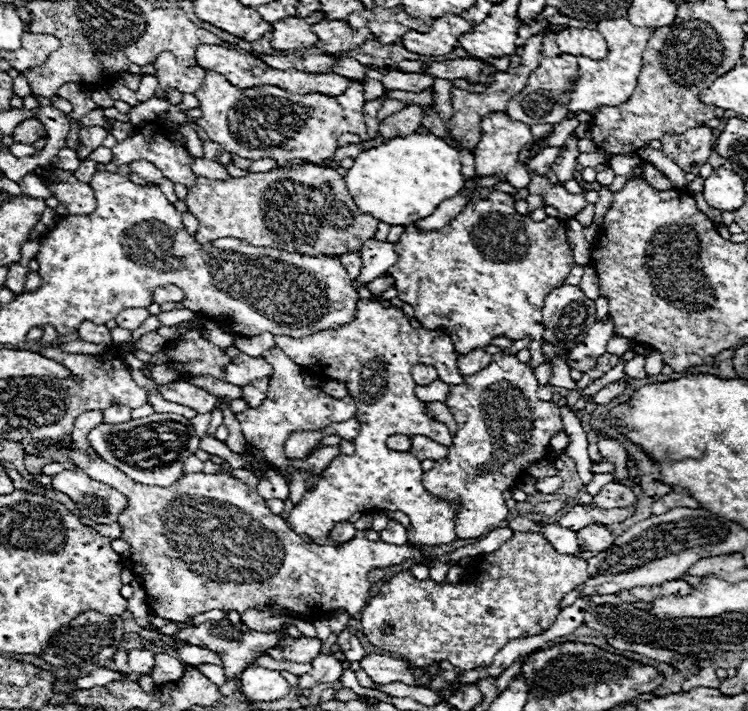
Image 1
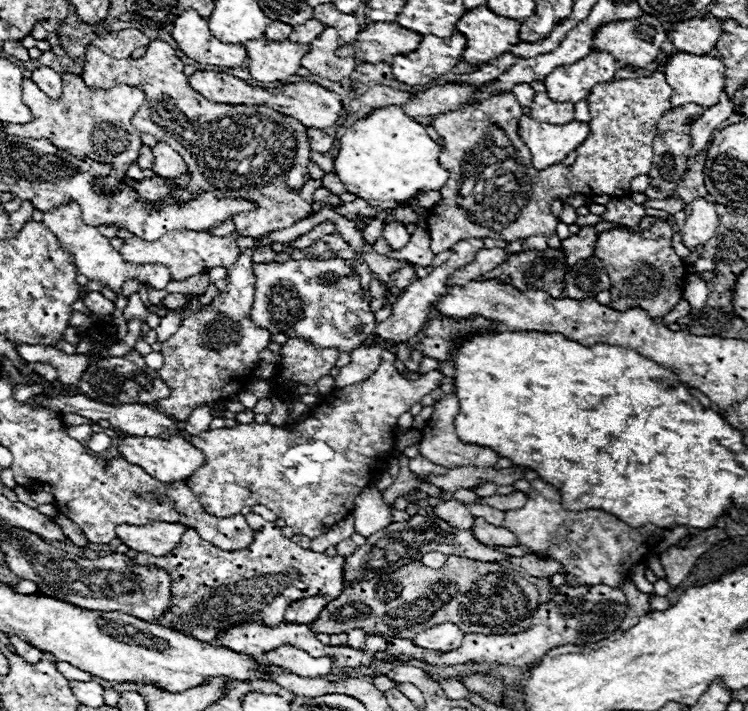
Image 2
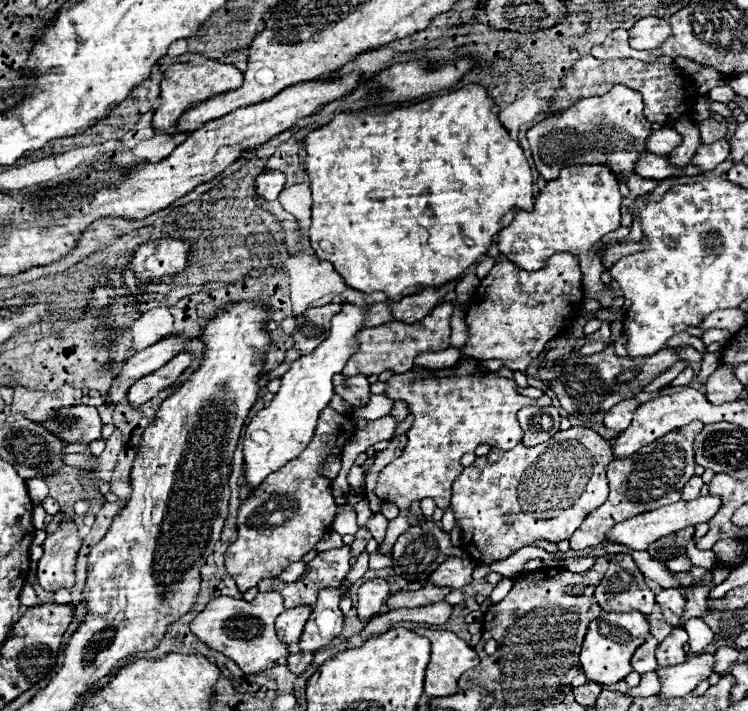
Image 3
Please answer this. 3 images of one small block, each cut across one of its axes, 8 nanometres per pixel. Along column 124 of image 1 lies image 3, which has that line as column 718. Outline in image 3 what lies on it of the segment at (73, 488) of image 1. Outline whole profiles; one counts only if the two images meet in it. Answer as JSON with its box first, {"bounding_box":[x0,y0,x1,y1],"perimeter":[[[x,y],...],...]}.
{"bounding_box":[606,496,720,550],"perimeter":[[[702,496],[702,498],[696,498],[696,500],[690,500],[690,502],[684,502],[684,500],[678,500],[676,504],[672,506],[664,506],[664,508],[658,508],[658,510],[652,510],[652,512],[646,512],[646,514],[640,514],[636,518],[628,518],[620,524],[616,524],[616,528],[612,528],[612,532],[608,532],[606,540],[614,542],[614,544],[622,544],[630,550],[648,550],[648,546],[664,536],[670,536],[670,534],[676,534],[678,530],[686,528],[686,526],[694,526],[694,524],[704,524],[708,522],[716,510],[720,508],[720,498],[718,496]]]}

